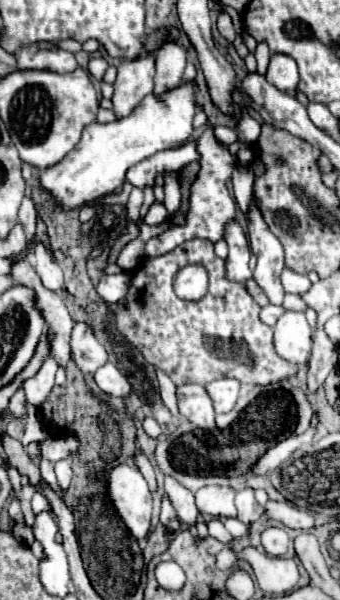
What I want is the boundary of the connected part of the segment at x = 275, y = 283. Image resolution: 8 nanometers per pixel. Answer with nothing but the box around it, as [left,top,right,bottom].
[247,206,285,306]

